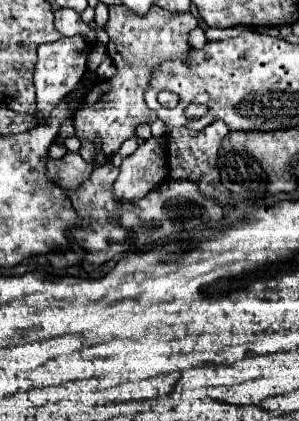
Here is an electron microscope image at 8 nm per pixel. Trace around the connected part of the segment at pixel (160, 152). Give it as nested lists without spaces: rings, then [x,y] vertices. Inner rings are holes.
[[[149,137],[137,151],[123,159],[115,181],[115,197],[137,201],[151,189],[157,189],[167,177],[165,137]]]

